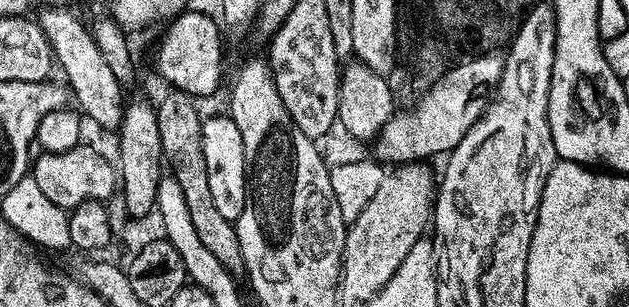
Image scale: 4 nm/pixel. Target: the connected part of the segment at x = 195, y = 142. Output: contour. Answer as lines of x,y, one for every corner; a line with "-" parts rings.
170,92
161,103
157,103
158,127
160,128
160,144
163,159
172,169
172,176
176,184
184,191
184,204
188,204
188,216
192,216
192,225
204,243
204,248
224,264
224,268
236,280
246,278
244,256
240,252
240,240
235,223
224,220
220,216
216,204
212,200
212,192
208,185
208,168
204,165
204,144
202,143
203,115
198,115
189,94

